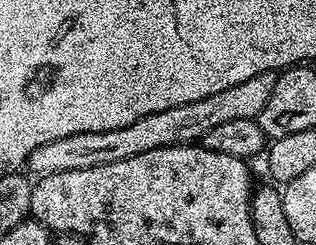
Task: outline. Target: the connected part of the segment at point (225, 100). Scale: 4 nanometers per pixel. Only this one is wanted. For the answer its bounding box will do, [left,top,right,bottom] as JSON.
[26,72,274,175]

